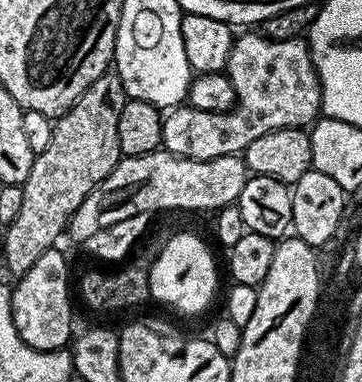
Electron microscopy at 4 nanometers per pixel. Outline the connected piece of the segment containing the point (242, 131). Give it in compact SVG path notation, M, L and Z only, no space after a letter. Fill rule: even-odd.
M242 32L235 37L224 71L234 89L234 107L219 114L198 110L189 104L171 109L162 120L161 149L192 160L212 160L216 156L229 154L241 155L248 144L256 140L256 136L264 136L268 132L284 128L306 128L319 117L322 109L322 85L318 82L314 63L310 61L309 45L298 38L277 42L261 32L250 33L254 32Z

